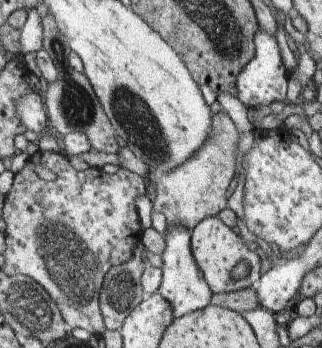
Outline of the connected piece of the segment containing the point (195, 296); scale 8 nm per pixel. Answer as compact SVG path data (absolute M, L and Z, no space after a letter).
M182 225L166 226L164 240L166 246L162 252L162 280L158 291L170 302L176 319L210 305L213 293L192 254L191 231Z

